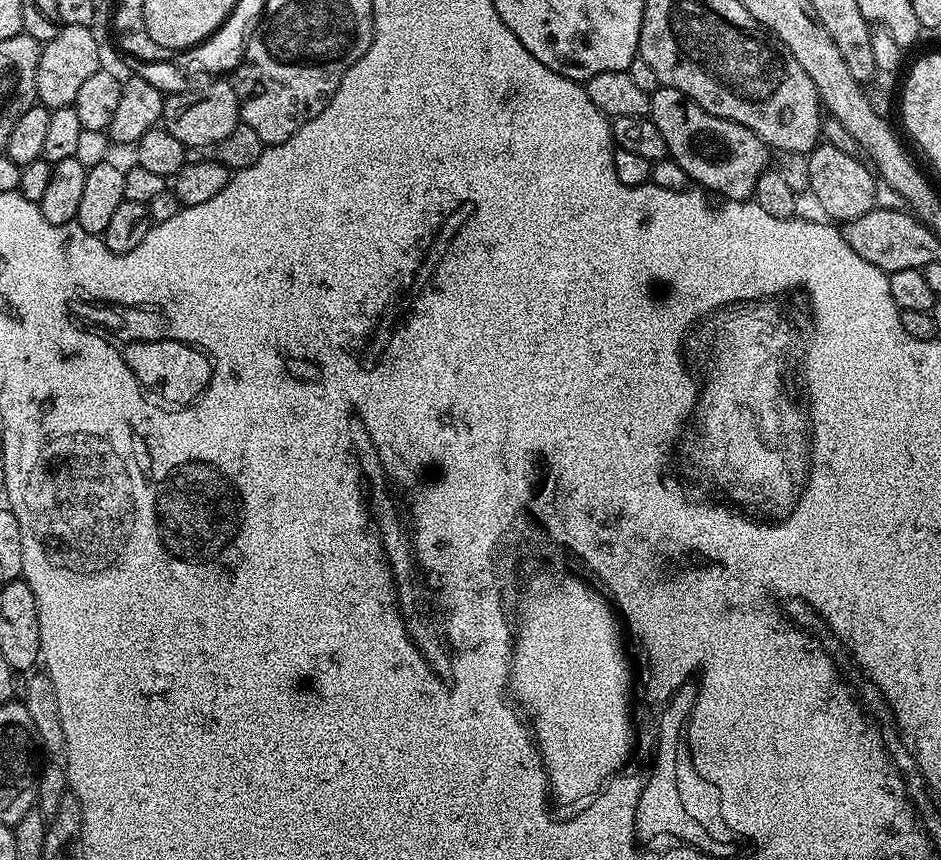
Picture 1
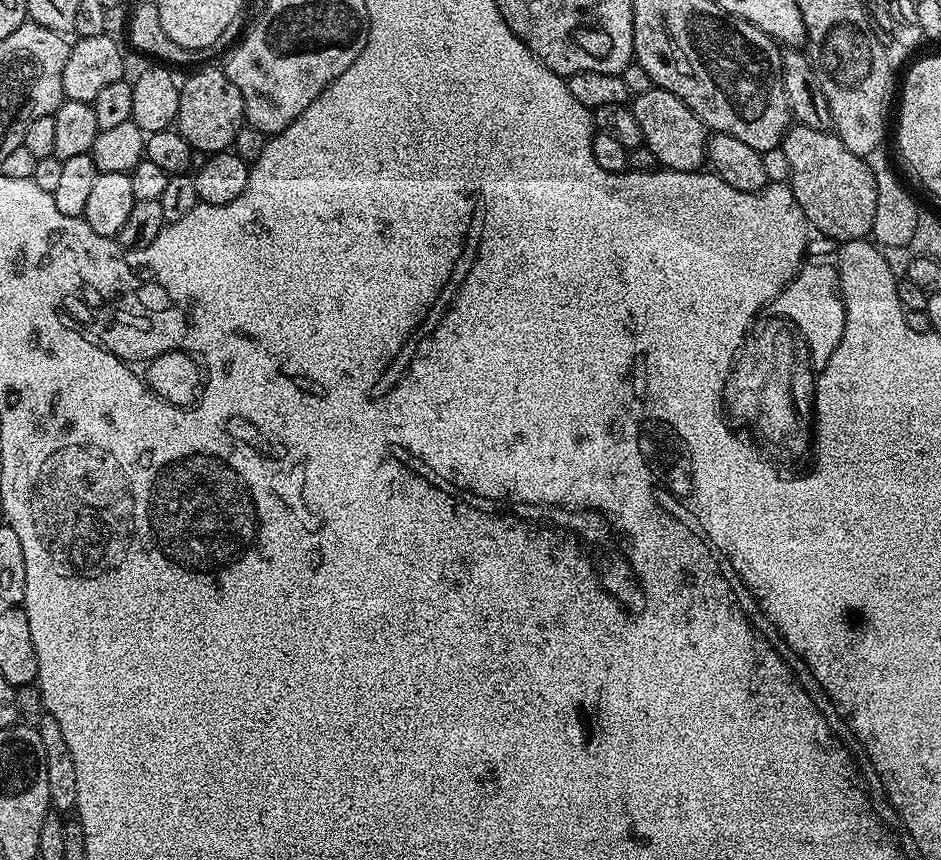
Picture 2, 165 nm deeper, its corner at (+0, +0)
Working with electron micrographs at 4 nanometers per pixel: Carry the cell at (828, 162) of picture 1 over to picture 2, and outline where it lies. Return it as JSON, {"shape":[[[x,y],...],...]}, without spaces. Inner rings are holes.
{"shape":[[[798,123],[789,127],[782,147],[790,162],[788,184],[796,199],[796,206],[802,210],[805,220],[833,236],[865,239],[874,226],[874,210],[878,206],[878,190],[874,174],[868,169],[867,159],[858,154],[850,154],[850,150],[846,150],[844,143],[836,137],[835,131],[810,130],[810,126]]]}

